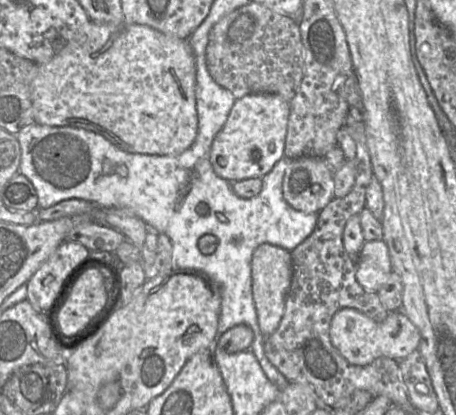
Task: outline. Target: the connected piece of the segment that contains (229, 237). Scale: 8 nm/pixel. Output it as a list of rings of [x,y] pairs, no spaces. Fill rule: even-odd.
[[[197,50],[195,63],[196,82],[200,82],[202,91],[195,95],[197,135],[193,144],[184,152],[177,155],[128,153],[115,146],[103,135],[81,127],[33,123],[23,127],[16,134],[21,147],[19,172],[33,184],[38,196],[38,209],[46,209],[61,201],[78,198],[89,201],[94,207],[126,209],[158,233],[166,234],[173,246],[175,267],[201,273],[219,288],[221,311],[217,327],[218,336],[236,325],[250,326],[254,333],[250,350],[259,361],[266,336],[260,330],[253,300],[252,254],[259,245],[264,243],[291,252],[312,233],[317,223],[317,214],[297,211],[284,200],[282,182],[288,165],[287,158],[281,158],[261,178],[261,191],[248,199],[235,195],[232,184],[214,173],[209,159],[211,144],[225,124],[236,98],[229,90],[215,82],[208,71],[206,61],[201,60],[201,67],[199,66]],[[206,234],[213,235],[217,239],[216,250],[211,254],[201,253],[198,247],[198,240]]]

